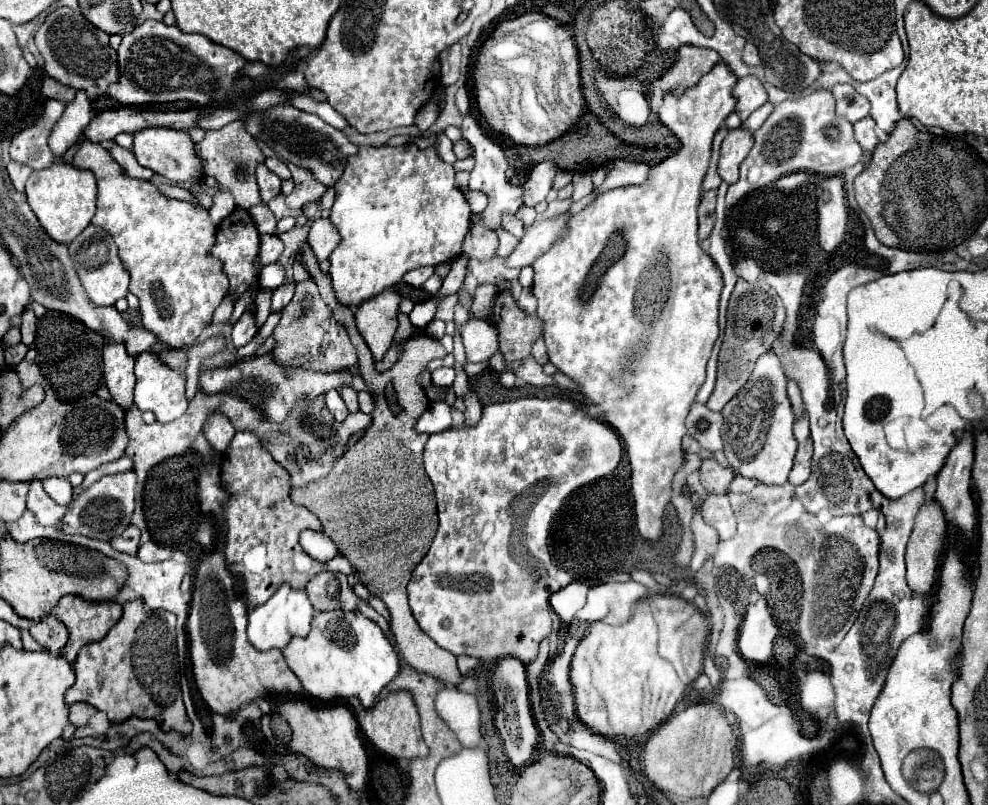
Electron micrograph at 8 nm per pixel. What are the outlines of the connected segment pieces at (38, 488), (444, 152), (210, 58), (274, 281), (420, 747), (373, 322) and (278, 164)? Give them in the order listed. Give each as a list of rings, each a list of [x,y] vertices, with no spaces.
[[[29,481],[29,495],[27,495],[27,509],[35,513],[35,517],[43,525],[55,525],[55,503],[49,499],[49,495],[43,491],[41,481]]]
[[[439,135],[439,139],[437,139],[437,153],[445,163],[455,163],[457,161],[457,157],[453,153],[453,143],[445,135]]]
[[[145,21],[121,41],[117,49],[119,81],[107,87],[107,97],[121,105],[169,101],[193,101],[203,105],[217,97],[223,99],[227,91],[231,93],[237,71],[243,65],[245,59],[241,55],[207,37],[181,33],[179,27],[169,27],[163,21]]]
[[[271,263],[267,267],[261,269],[261,277],[259,277],[259,283],[261,287],[269,287],[269,289],[277,289],[279,285],[283,285],[283,277],[285,277],[285,271],[279,263]]]
[[[395,691],[389,693],[385,699],[377,701],[371,709],[365,709],[357,697],[349,699],[349,705],[355,711],[355,717],[363,729],[363,733],[379,747],[383,753],[395,759],[411,759],[427,755],[427,745],[421,737],[421,725],[419,725],[419,713],[413,703],[413,695],[409,691]]]
[[[385,289],[369,301],[363,301],[355,311],[357,329],[369,345],[375,361],[381,361],[393,343],[399,301],[401,297],[395,291]]]
[[[271,157],[271,159],[265,159],[265,167],[269,169],[269,171],[273,171],[275,175],[279,175],[281,179],[289,179],[291,177],[291,173],[289,173],[289,169],[287,169],[287,165],[281,161],[281,159],[277,159],[277,157]]]

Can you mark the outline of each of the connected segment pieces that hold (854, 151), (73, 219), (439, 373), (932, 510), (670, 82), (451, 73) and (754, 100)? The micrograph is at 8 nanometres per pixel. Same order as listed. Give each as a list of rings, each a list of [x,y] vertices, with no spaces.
[[[817,89],[805,97],[795,97],[779,103],[767,121],[755,131],[755,145],[741,163],[739,181],[729,185],[727,209],[747,193],[771,185],[779,177],[795,171],[811,171],[819,175],[841,175],[861,159],[861,147],[853,137],[853,125],[837,117],[835,99],[827,89]]]
[[[55,161],[51,167],[41,171],[33,171],[25,185],[25,195],[49,237],[65,245],[69,245],[91,223],[97,211],[95,175],[87,169],[77,169],[63,161]]]
[[[441,367],[441,369],[433,371],[433,385],[449,387],[453,381],[455,381],[455,371],[451,367]]]
[[[931,499],[919,507],[919,513],[917,513],[915,525],[913,525],[913,533],[907,543],[907,553],[905,553],[907,583],[913,591],[917,591],[921,595],[927,595],[931,591],[935,577],[937,577],[943,549],[945,549],[945,513],[943,513],[941,505],[935,499]]]
[[[683,45],[673,65],[675,77],[661,77],[659,81],[653,83],[653,87],[661,89],[663,93],[665,91],[681,93],[683,89],[695,85],[705,73],[709,73],[719,59],[721,57],[717,55],[717,51],[709,51],[705,47],[695,47],[695,45]]]
[[[461,43],[449,45],[441,53],[441,83],[453,85],[459,79],[459,65],[461,65]]]
[[[743,77],[737,81],[733,95],[737,97],[737,115],[745,121],[755,109],[759,109],[767,101],[767,91],[757,77]]]

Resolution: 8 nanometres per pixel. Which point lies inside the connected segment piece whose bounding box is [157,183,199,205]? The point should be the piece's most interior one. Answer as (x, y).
(170, 190)

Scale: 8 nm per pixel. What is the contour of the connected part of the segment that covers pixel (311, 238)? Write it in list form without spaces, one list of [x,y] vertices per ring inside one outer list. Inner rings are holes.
[[[315,219],[309,229],[307,243],[313,249],[317,261],[325,261],[339,243],[337,229],[329,223],[329,219]]]

